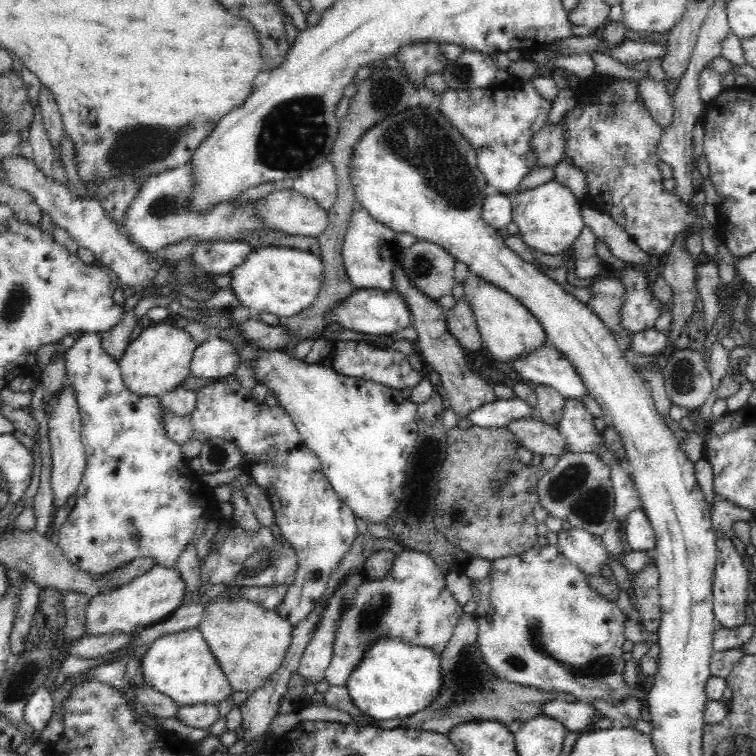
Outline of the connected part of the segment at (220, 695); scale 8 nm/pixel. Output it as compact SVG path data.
M197 628L158 638L139 660L145 685L168 696L176 705L215 704L230 697L232 689L220 665Z

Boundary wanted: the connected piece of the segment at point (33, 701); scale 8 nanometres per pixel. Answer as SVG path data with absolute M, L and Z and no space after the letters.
M40 686L26 699L22 710L23 721L30 725L37 734L50 722L53 715L53 694L46 686Z

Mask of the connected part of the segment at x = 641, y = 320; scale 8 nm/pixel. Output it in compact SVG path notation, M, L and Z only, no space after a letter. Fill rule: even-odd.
M636 264L628 265L631 266L606 273L624 287L618 312L619 325L632 336L643 330L654 329L654 322L660 316L664 305L654 297L647 272L643 272Z

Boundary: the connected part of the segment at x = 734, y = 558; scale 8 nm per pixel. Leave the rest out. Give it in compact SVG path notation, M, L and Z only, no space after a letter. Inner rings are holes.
M717 537L717 564L713 580L713 614L715 623L726 629L746 623L748 571L742 557L728 539Z

